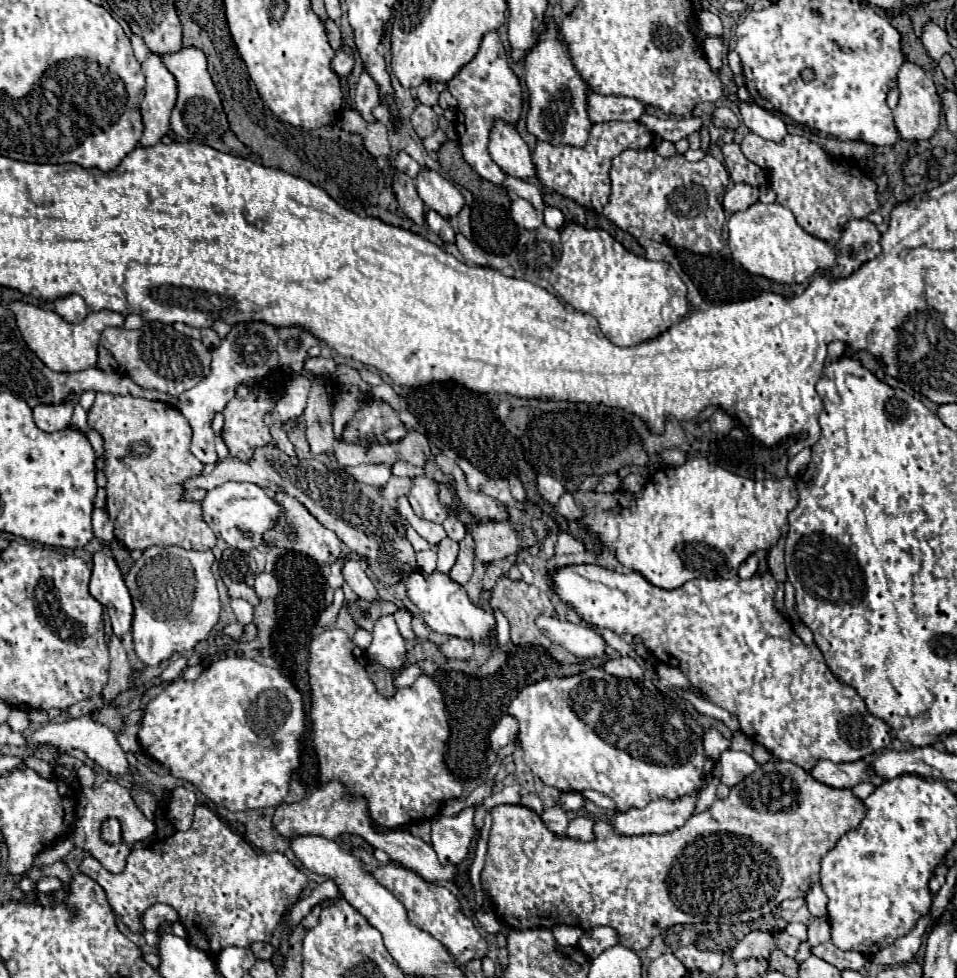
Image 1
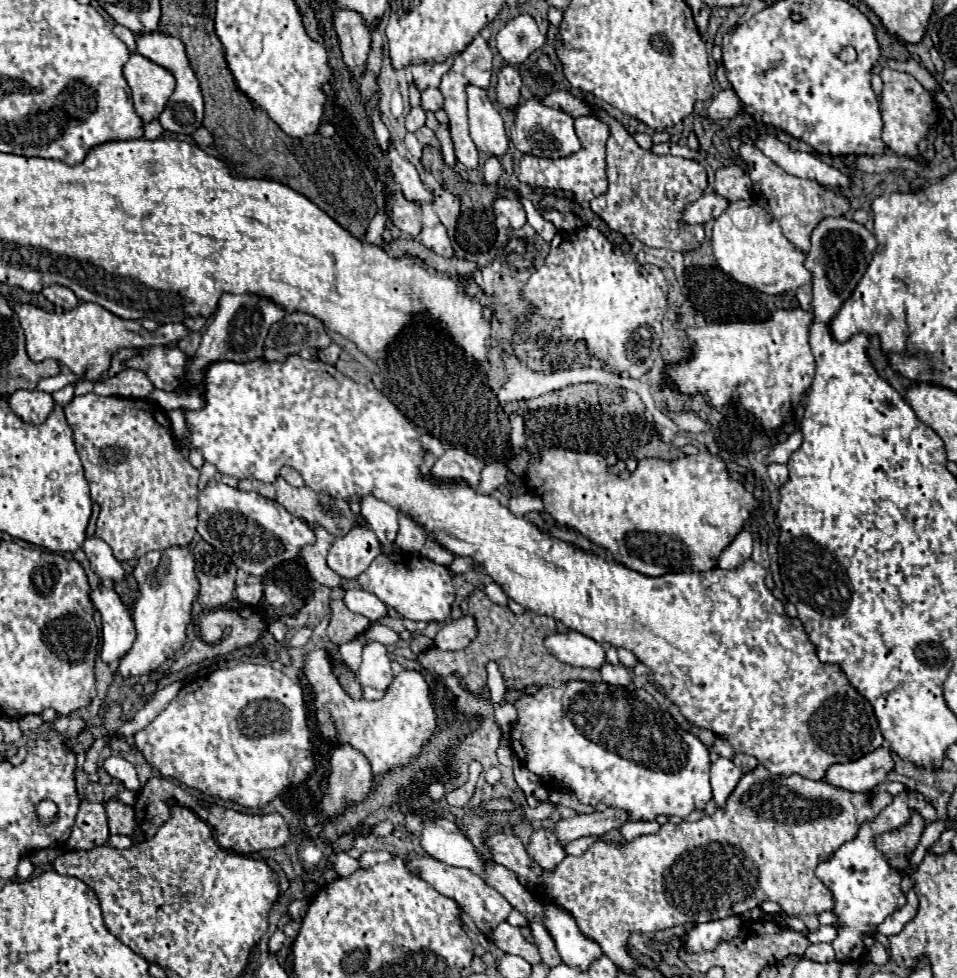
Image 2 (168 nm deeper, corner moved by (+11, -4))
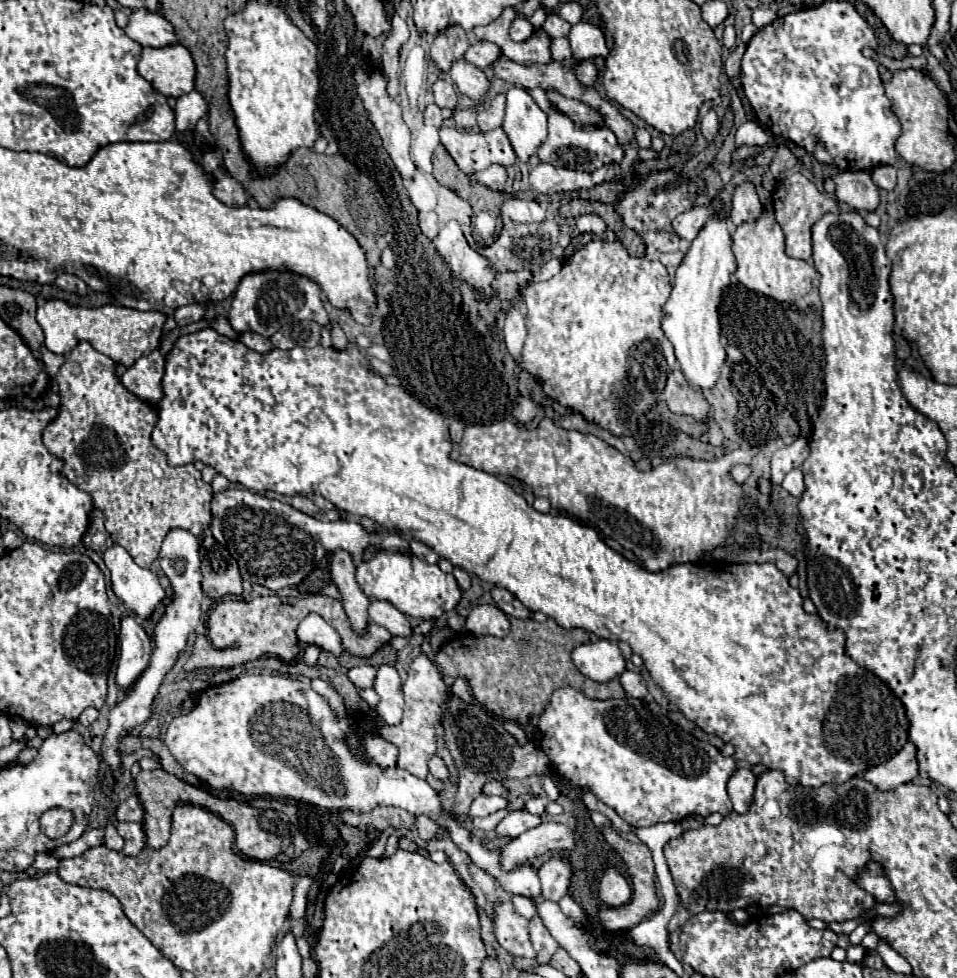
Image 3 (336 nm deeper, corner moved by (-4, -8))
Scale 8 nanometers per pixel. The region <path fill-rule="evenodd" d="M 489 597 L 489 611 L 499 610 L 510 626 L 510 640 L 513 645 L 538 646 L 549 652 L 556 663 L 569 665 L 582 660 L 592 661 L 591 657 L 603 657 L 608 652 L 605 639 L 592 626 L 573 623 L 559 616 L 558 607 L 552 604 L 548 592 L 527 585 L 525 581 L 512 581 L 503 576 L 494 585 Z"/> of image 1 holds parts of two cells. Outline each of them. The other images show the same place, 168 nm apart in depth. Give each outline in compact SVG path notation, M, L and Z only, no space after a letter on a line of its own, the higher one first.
M503 576L494 585L491 590L491 596L489 597L489 611L499 610L507 619L510 626L510 640L513 645L520 646L538 646L538 648L544 648L546 652L549 652L550 657L553 658L556 663L569 665L580 662L580 659L569 653L564 649L559 649L556 644L543 634L543 632L537 628L536 619L539 616L559 616L558 607L552 604L548 592L543 592L540 588L532 585L527 585L525 581L512 581L508 579L508 576Z
M539 616L537 628L547 636L559 649L576 655L580 661L592 661L591 657L603 657L608 652L605 639L592 626L585 623L573 623L561 616Z

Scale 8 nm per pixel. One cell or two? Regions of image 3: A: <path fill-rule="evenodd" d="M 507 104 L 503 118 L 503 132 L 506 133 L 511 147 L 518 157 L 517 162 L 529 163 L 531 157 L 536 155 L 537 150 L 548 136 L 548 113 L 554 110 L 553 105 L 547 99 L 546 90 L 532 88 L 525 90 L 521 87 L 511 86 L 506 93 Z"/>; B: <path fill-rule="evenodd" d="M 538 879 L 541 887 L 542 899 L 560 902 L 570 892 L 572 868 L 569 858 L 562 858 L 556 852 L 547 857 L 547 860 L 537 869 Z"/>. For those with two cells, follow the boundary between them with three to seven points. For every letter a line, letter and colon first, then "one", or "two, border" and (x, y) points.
A: two, border (526, 90), (532, 100), (547, 113)
B: one

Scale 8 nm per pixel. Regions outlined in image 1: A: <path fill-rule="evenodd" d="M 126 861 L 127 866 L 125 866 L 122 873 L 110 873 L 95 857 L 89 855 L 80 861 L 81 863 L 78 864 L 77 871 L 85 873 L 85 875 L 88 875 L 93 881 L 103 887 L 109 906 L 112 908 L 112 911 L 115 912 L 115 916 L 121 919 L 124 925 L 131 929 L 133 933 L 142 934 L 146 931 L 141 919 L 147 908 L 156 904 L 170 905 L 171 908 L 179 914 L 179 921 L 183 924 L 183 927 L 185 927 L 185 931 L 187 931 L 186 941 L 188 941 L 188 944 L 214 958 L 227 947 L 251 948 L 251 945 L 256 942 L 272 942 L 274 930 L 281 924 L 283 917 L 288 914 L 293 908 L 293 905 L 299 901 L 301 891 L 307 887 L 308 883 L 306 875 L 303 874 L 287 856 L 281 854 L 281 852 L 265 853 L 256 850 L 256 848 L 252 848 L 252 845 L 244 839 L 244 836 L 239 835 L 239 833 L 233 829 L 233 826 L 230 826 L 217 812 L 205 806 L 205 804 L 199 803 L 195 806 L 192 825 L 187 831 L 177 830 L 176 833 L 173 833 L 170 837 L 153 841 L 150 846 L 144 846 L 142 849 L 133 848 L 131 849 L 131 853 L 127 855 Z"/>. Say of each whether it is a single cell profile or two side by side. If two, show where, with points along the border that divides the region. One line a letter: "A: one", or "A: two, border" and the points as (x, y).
A: one

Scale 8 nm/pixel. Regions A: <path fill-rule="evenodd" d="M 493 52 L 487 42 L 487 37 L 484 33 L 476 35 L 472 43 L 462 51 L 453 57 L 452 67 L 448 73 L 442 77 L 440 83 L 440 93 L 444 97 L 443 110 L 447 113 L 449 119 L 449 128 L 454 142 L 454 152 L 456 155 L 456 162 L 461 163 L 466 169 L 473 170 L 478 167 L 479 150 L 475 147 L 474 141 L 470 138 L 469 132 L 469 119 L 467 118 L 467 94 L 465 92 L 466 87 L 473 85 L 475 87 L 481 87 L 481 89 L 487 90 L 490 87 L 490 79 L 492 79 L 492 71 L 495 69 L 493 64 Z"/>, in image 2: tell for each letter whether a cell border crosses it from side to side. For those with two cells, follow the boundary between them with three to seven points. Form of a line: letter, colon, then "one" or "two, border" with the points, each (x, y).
A: one

